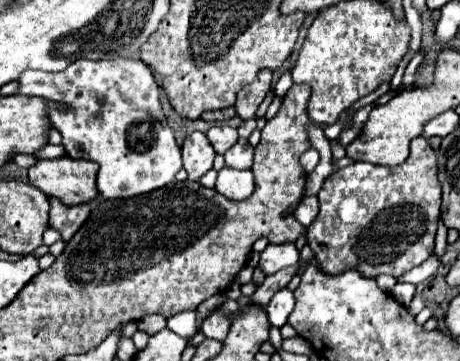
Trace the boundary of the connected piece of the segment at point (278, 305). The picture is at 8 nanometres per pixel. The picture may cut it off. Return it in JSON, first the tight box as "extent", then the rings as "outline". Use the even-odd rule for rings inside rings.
{"extent":[266,287,294,327],"outline":[[[284,287],[284,291],[278,291],[270,305],[266,307],[266,313],[268,313],[268,319],[270,319],[270,325],[274,327],[282,327],[290,315],[290,311],[294,309],[294,293]]]}

